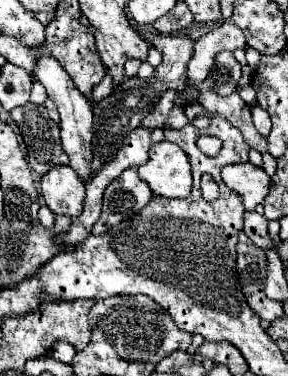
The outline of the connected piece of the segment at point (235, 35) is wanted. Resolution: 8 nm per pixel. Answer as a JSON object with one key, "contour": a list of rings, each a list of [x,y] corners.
{"contour":[[[225,20],[219,28],[215,28],[213,32],[201,36],[195,42],[195,54],[189,62],[189,70],[187,70],[187,78],[191,82],[203,82],[211,70],[211,64],[215,60],[215,56],[223,50],[237,50],[237,48],[247,48],[245,36],[241,32],[241,28],[237,28],[233,24],[233,20]]]}

